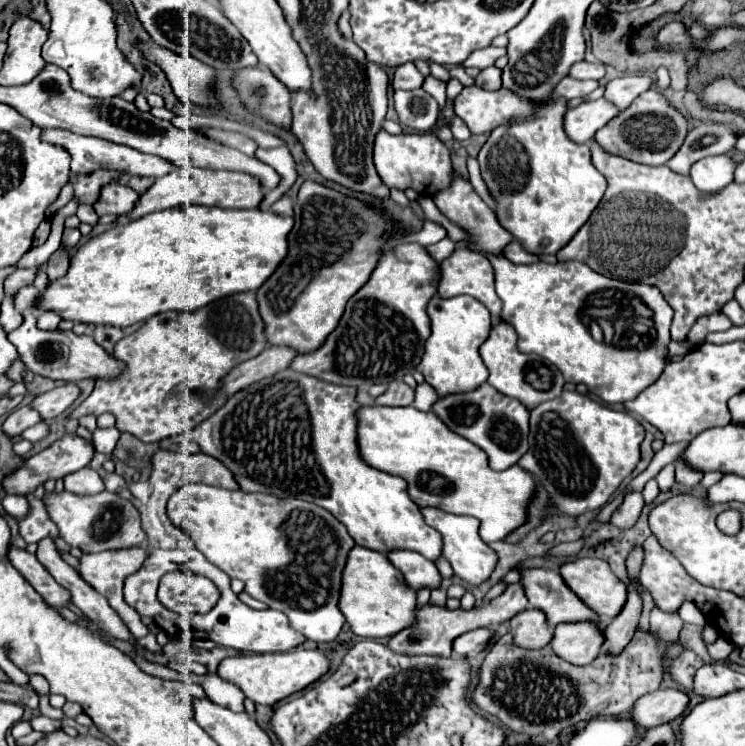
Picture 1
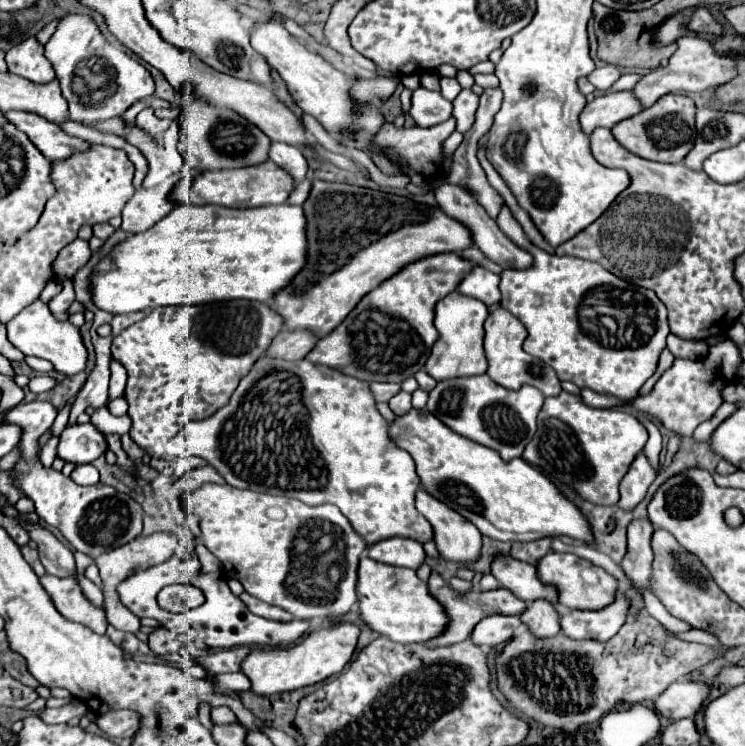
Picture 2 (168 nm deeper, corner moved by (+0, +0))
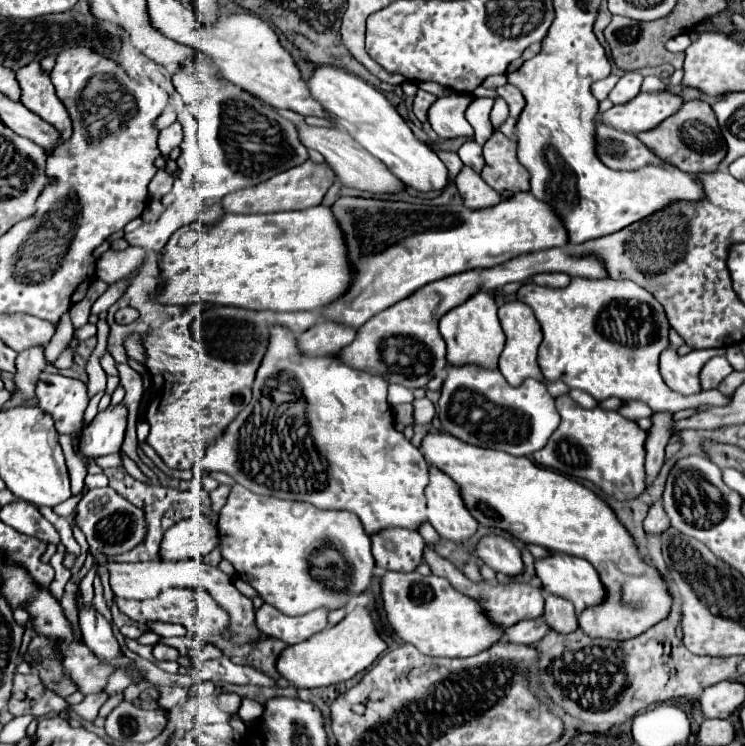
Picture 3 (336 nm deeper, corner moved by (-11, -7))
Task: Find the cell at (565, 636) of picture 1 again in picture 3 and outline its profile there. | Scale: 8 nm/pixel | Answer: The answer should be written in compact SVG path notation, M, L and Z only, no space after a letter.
M427 432L421 452L433 468L445 472L459 486L465 508L479 524L505 530L525 544L539 544L593 564L607 586L607 602L579 614L579 626L589 638L635 638L669 614L673 598L667 584L641 558L627 530L619 526L613 510L595 492L559 472L533 464L529 458L477 448L447 432Z

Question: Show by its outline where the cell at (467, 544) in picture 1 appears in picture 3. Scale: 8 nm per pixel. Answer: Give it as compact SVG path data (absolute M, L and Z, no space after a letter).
M431 468L431 480L425 488L427 518L441 538L455 544L469 540L477 532L477 522L467 514L463 500L459 498L459 486L447 478L447 474Z

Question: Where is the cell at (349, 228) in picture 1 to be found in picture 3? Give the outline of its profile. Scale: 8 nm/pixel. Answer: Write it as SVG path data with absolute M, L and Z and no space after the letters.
M517 192L493 208L469 210L463 204L435 208L379 198L339 196L331 206L343 232L353 280L347 294L323 306L323 320L359 328L377 312L393 306L417 288L471 268L491 268L519 254L567 244L567 232L555 212L531 192Z

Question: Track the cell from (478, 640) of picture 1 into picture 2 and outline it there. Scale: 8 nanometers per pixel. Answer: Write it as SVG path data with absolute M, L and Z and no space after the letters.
M492 615L482 619L476 629L472 631L470 639L478 643L480 647L494 647L504 641L510 641L516 627L520 627L522 621L516 615Z

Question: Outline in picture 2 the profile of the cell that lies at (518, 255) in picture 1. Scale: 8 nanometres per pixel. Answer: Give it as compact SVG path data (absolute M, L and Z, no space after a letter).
M444 183L440 185L436 191L436 201L438 205L444 209L444 213L460 219L470 231L472 231L472 239L474 239L474 245L494 263L502 265L504 269L528 269L532 265L532 255L520 247L516 247L496 225L494 219L488 217L488 213L484 211L484 207L480 207L480 203L476 203L474 195L468 191L468 189L462 189L462 187L452 187L450 183Z

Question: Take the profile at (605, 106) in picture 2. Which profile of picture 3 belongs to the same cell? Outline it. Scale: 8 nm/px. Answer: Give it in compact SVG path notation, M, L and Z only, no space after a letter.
M667 90L659 94L639 92L633 100L613 106L607 112L601 112L599 122L623 132L639 134L655 128L659 122L675 114L681 104L683 100Z

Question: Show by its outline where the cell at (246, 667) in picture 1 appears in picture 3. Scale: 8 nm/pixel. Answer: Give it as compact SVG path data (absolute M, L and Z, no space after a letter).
M357 606L349 612L337 626L325 628L319 634L313 634L307 642L299 642L287 646L275 662L275 668L281 678L285 678L295 688L319 688L345 682L369 668L373 660L387 648L387 644L379 638L375 624L367 612L367 608Z

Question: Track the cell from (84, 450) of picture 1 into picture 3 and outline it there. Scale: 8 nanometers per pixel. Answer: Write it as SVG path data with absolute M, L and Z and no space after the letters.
M121 404L109 406L107 410L99 412L95 420L81 434L79 454L83 458L97 460L101 456L119 452L123 444L125 424L127 418L125 418L125 408Z

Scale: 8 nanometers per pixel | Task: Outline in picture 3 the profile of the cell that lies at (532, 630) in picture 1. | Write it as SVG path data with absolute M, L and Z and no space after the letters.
M547 596L545 598L545 614L543 620L551 626L551 630L559 634L571 634L577 630L577 614L565 598Z

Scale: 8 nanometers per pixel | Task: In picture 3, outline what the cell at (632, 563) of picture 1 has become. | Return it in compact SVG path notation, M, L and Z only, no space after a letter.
M659 500L659 502L655 502L655 506L651 506L651 510L649 510L649 514L647 514L645 522L643 522L643 530L647 534L661 536L667 528L669 528L669 518L667 518L667 514L663 510L661 500Z

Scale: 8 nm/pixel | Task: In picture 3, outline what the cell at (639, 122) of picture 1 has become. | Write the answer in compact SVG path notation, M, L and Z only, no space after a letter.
M691 100L683 102L683 106L665 122L655 126L653 130L639 132L637 138L653 152L657 154L663 162L679 168L681 172L687 174L699 174L699 172L713 172L721 158L725 156L725 142L719 134L717 118L711 110L711 106L703 100Z

